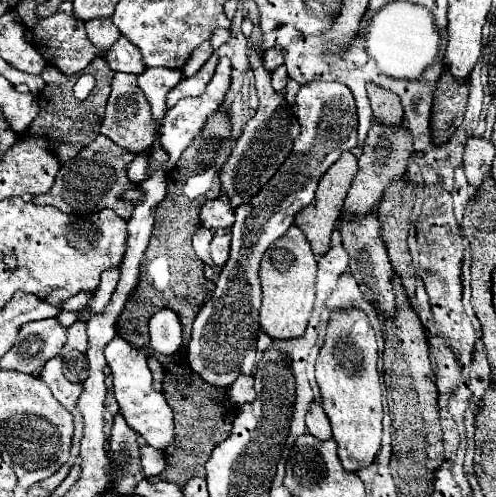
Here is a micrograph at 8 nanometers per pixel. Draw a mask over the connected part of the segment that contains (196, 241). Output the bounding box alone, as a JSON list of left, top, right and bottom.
[193,227,221,272]

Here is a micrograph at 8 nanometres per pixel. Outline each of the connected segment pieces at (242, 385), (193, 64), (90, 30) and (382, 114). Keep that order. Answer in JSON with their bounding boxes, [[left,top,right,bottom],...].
[[229,377,255,405],[183,41,213,77],[85,17,121,53],[367,83,403,125]]

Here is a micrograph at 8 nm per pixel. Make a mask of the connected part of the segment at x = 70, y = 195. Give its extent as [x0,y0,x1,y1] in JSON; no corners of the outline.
[33,135,137,221]

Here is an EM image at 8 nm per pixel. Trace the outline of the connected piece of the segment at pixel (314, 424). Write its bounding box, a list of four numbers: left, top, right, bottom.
[305,403,331,439]

